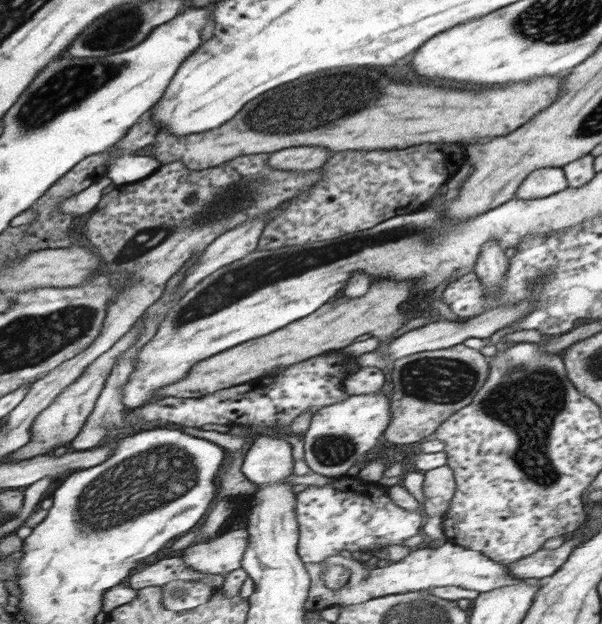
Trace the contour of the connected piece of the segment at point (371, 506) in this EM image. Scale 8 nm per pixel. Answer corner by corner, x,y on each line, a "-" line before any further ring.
347,475
338,476
330,485
308,486
298,493
297,516
301,525
298,549
306,563
329,561
332,556
340,555
340,551
372,552
388,545
402,545
424,523
422,509
402,509
390,499
386,487

